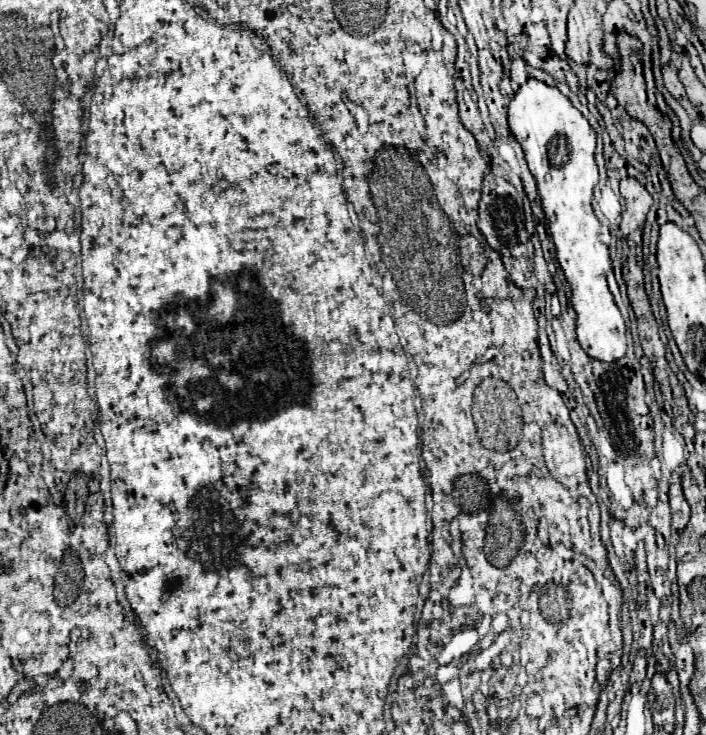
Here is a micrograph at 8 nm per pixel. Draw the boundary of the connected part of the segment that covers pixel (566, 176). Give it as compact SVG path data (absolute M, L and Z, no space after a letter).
M529 78L513 96L509 104L509 128L517 142L523 146L525 160L529 164L531 174L537 180L537 190L541 194L541 206L545 212L547 232L557 246L557 260L563 268L563 274L571 286L571 302L577 312L577 340L581 348L603 362L615 362L625 356L625 320L613 300L613 294L607 286L605 272L611 268L609 248L601 242L601 222L593 214L591 200L593 188L599 180L597 164L595 164L595 130L589 126L587 118L571 104L567 96L563 96L555 86L547 86L537 78Z

